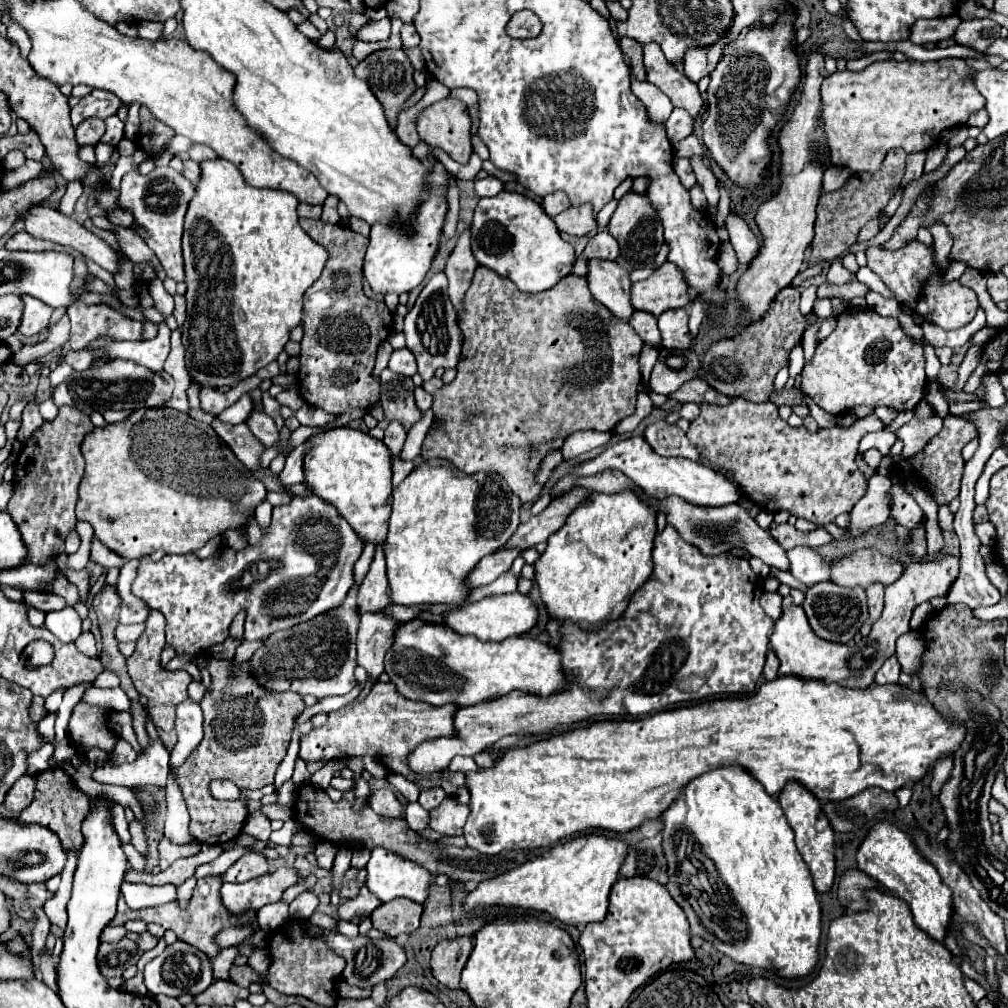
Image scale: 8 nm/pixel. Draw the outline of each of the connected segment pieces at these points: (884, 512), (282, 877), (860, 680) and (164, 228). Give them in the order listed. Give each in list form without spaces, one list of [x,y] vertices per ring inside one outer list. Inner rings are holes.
[[[872,475],[870,483],[868,483],[868,491],[866,495],[854,505],[854,509],[850,511],[850,533],[854,537],[862,535],[864,529],[872,527],[872,525],[880,525],[886,523],[890,517],[890,479],[880,477],[880,475]]]
[[[280,867],[274,873],[254,877],[244,883],[222,883],[222,903],[232,915],[258,911],[268,903],[280,901],[284,889],[296,885],[298,875],[290,867]]]
[[[940,555],[932,561],[914,561],[906,565],[906,571],[898,581],[886,587],[886,603],[884,611],[878,617],[878,623],[872,625],[872,631],[866,639],[856,643],[854,647],[844,643],[830,643],[814,635],[808,625],[806,613],[802,607],[794,605],[791,596],[782,599],[782,615],[774,621],[774,633],[770,637],[770,645],[780,659],[780,675],[798,675],[804,679],[822,679],[826,683],[840,683],[846,687],[870,687],[874,685],[874,675],[880,665],[894,655],[896,639],[906,633],[910,615],[916,605],[928,601],[930,597],[944,597],[952,581],[958,577],[958,559],[956,555]]]
[[[156,167],[148,175],[140,175],[138,171],[130,171],[122,177],[120,183],[120,197],[118,203],[124,209],[130,209],[136,223],[146,229],[144,241],[160,259],[164,271],[174,281],[184,281],[184,267],[182,267],[182,251],[180,251],[180,237],[182,237],[182,221],[186,207],[194,195],[194,185],[170,167]]]

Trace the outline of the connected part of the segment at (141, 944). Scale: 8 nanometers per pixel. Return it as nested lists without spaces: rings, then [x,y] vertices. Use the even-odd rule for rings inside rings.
[[[128,931],[126,937],[132,939],[132,941],[136,941],[136,945],[138,945],[140,951],[150,951],[150,949],[154,949],[156,943],[158,943],[158,939],[156,939],[154,935],[150,935],[148,931],[144,931],[144,933],[130,933],[130,931]]]

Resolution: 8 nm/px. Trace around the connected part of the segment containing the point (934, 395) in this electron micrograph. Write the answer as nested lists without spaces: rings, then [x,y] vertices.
[[[930,381],[930,383],[928,383],[928,391],[926,391],[926,399],[928,399],[930,405],[934,407],[934,411],[944,419],[950,411],[948,411],[948,403],[946,403],[946,399],[944,399],[938,391],[939,385],[936,385],[936,381]]]

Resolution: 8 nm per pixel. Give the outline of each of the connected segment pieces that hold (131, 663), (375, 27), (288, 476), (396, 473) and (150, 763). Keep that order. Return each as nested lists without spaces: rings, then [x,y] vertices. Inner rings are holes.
[[[150,609],[148,619],[146,619],[146,631],[144,635],[136,641],[136,651],[134,655],[128,659],[128,673],[132,677],[134,687],[138,689],[140,695],[148,697],[148,715],[152,719],[152,723],[162,729],[162,731],[172,731],[174,729],[174,711],[176,705],[188,699],[186,687],[190,685],[192,677],[186,671],[164,671],[160,667],[160,651],[164,649],[164,627],[166,627],[166,619],[160,611]]]
[[[380,19],[380,21],[364,25],[356,33],[356,39],[362,39],[362,41],[382,41],[382,39],[388,37],[388,33],[390,33],[390,19]]]
[[[300,445],[294,451],[290,451],[290,455],[286,457],[286,465],[284,465],[282,473],[278,475],[280,477],[280,483],[284,487],[290,487],[294,483],[302,483],[304,481],[304,469],[302,469],[304,449],[306,449],[306,445]]]
[[[393,457],[392,462],[392,485],[396,487],[401,480],[404,480],[410,472],[414,469],[413,461],[403,461],[400,457]]]
[[[150,741],[148,749],[134,761],[124,765],[104,765],[94,771],[94,779],[100,783],[114,785],[154,785],[158,789],[166,787],[170,773],[170,753],[158,741]]]

